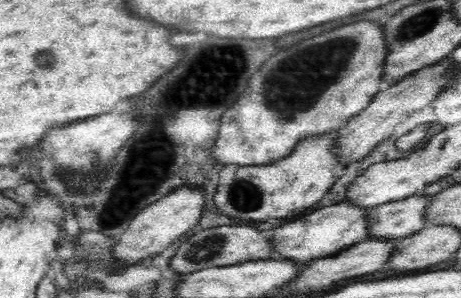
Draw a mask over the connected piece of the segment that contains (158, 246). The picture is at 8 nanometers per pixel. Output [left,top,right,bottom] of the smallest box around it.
[113,186,207,265]

